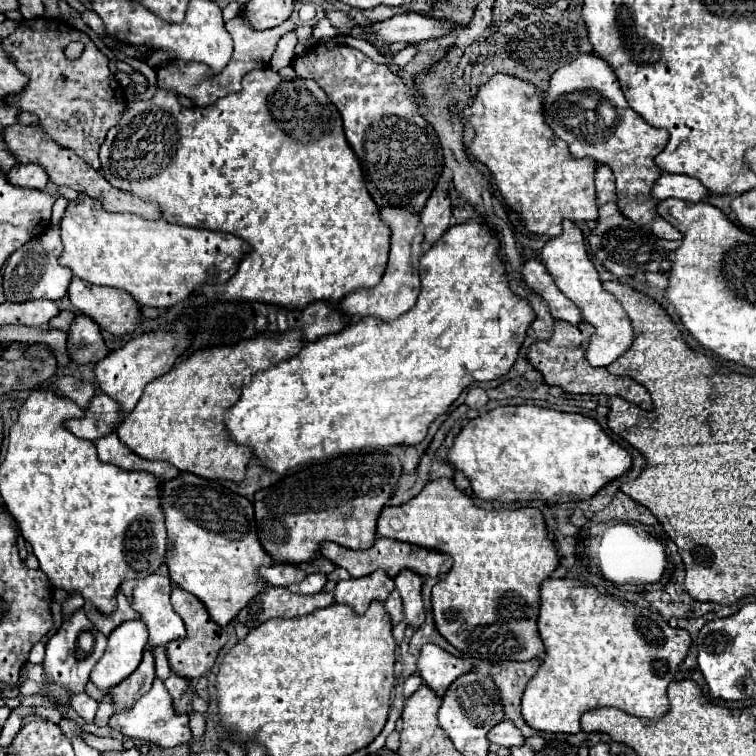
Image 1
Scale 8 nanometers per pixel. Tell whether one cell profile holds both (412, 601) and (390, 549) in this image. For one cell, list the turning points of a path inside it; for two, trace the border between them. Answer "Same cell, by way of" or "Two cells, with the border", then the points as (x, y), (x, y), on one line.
Two cells, with the border (394, 579), (395, 576), (399, 572), (401, 572), (401, 570), (404, 569), (413, 570), (413, 572), (417, 572), (417, 574), (424, 576), (426, 579)

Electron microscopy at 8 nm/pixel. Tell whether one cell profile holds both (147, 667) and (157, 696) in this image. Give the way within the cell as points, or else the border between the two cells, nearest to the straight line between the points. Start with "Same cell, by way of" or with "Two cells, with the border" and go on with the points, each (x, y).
Two cells, with the border (115, 712), (133, 707), (133, 704), (152, 688), (156, 678)

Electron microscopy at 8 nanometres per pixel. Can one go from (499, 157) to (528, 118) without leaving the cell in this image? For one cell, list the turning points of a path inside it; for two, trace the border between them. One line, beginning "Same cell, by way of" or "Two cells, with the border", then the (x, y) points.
Same cell, by way of (501, 155), (515, 137)

